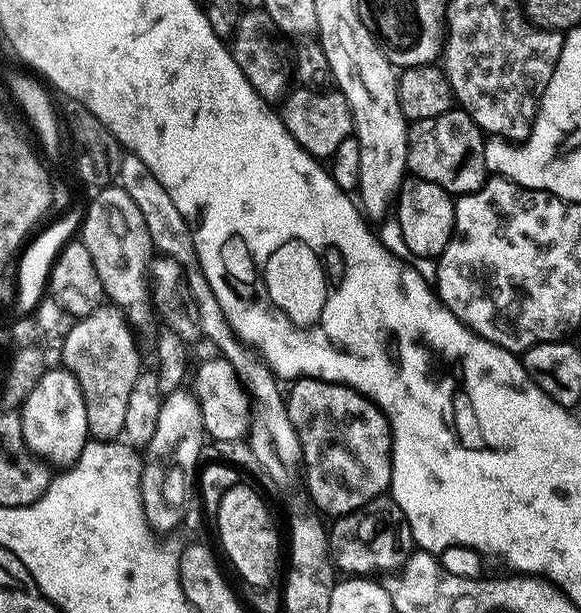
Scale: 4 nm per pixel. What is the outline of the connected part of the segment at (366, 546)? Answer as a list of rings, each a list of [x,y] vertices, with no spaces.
[[[373,502],[358,512],[341,516],[328,532],[328,550],[337,573],[345,577],[375,577],[375,572],[392,574],[403,569],[414,548],[412,532],[408,529],[402,510],[394,502]]]

